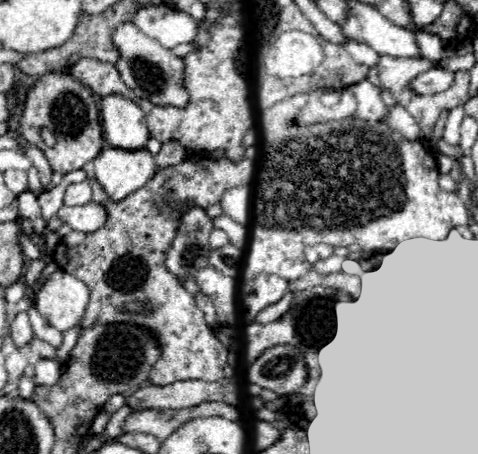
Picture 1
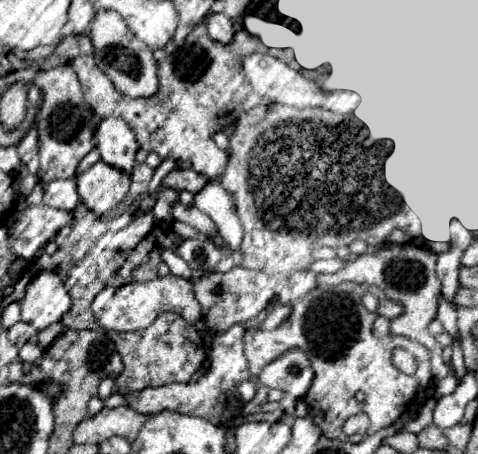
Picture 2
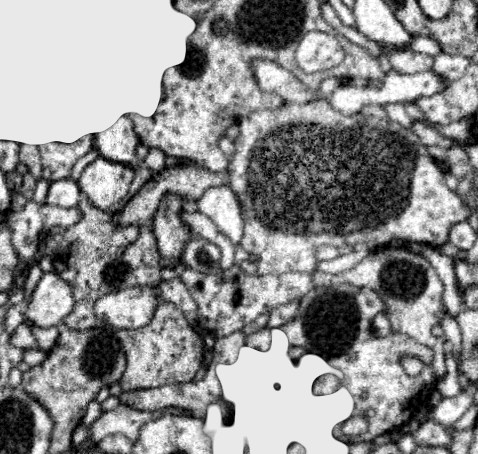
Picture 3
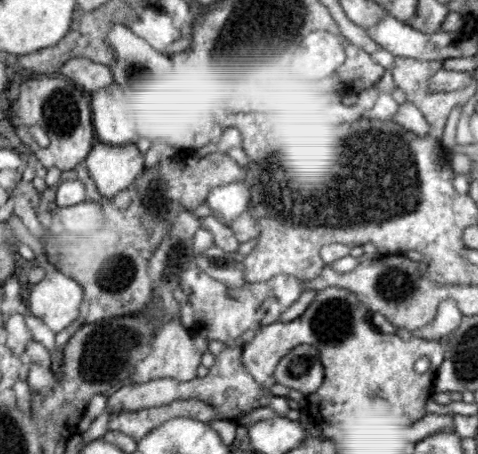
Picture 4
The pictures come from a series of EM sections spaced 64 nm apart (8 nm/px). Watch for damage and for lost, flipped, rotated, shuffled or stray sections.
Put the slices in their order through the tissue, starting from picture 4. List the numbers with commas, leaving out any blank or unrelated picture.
4, 1, 3, 2

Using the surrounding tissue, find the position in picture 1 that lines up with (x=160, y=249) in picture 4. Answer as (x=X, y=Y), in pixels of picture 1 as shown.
(x=174, y=249)

